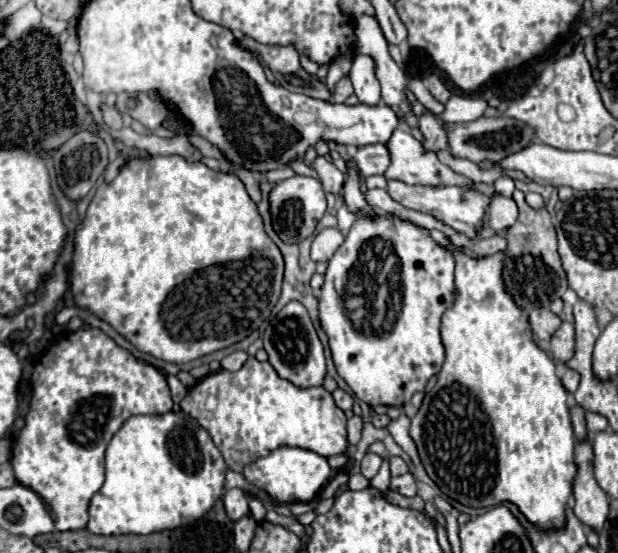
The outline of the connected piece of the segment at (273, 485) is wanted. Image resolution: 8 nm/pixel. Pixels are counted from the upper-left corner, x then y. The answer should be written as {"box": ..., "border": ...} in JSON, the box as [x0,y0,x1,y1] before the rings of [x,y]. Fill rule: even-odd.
{"box":[244,446,332,504],"border":[[[282,446],[272,450],[268,456],[262,456],[256,462],[248,464],[244,468],[244,478],[256,488],[268,492],[278,502],[292,504],[292,502],[312,502],[320,494],[320,490],[328,484],[332,472],[324,456],[318,456],[316,452],[302,450],[302,448]]]}

